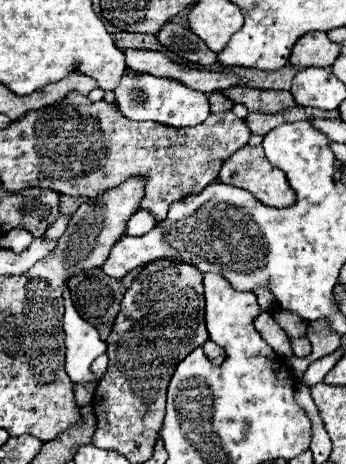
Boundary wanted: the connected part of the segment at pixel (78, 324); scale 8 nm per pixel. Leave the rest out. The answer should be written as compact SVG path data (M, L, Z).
M65 283L63 291L65 314L63 330L65 333L65 372L73 384L89 384L95 380L91 364L97 356L107 350L107 344L99 338L99 332L85 322L71 302L70 291Z

